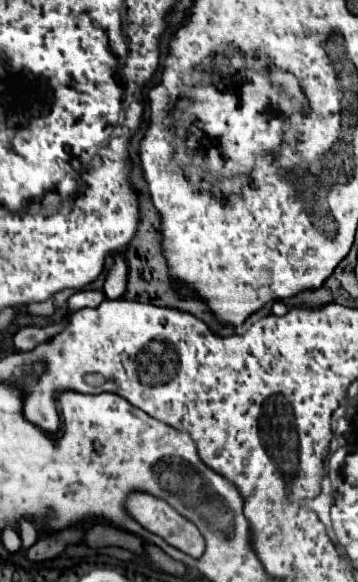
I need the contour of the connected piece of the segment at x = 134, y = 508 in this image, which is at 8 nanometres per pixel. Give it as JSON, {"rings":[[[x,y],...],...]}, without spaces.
{"rings":[[[132,494],[128,498],[128,512],[150,532],[162,536],[164,540],[193,558],[200,558],[204,552],[204,538],[198,528],[180,516],[166,502],[150,494]]]}

